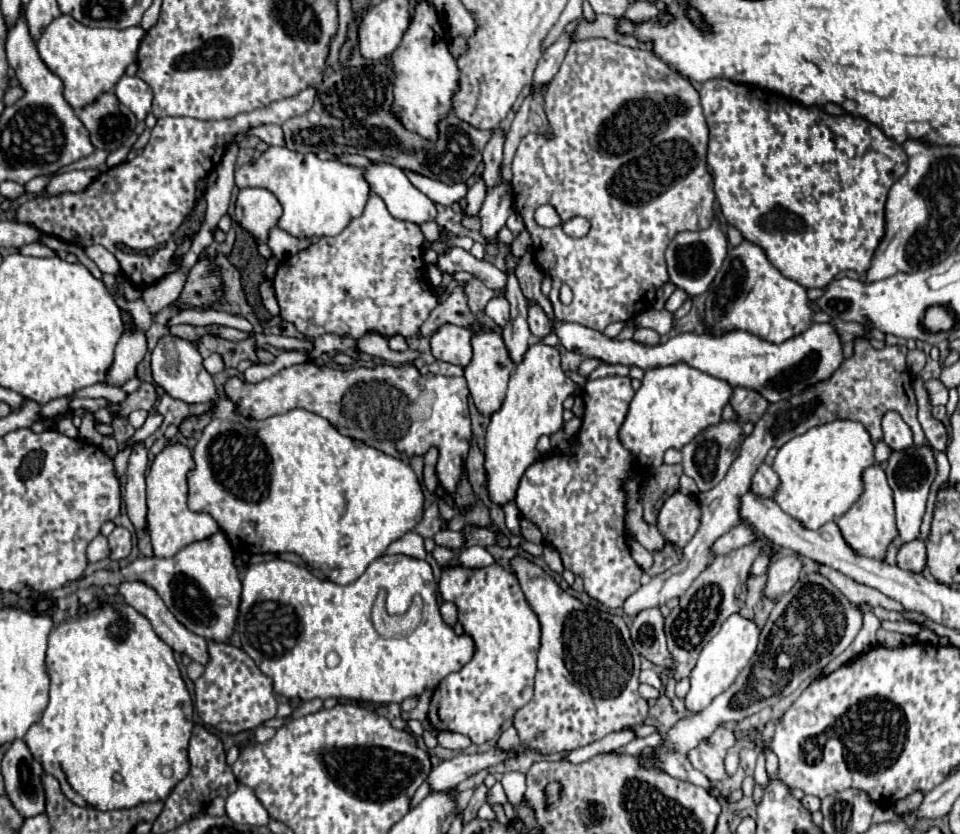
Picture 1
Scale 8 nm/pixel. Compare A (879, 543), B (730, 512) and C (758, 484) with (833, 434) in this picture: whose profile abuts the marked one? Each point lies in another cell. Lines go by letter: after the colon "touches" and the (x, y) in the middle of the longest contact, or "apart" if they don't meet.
A: touches (859, 495)
B: touches (827, 423)
C: touches (778, 479)

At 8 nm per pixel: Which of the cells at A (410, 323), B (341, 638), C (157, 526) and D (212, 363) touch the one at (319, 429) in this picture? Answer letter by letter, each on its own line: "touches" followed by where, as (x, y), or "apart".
A: apart
B: touches (358, 576)
C: touches (188, 494)
D: touches (205, 368)

